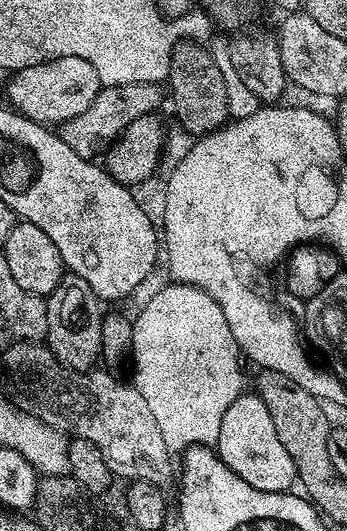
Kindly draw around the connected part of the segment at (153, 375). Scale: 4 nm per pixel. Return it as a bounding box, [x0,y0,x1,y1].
[129,285,245,452]

